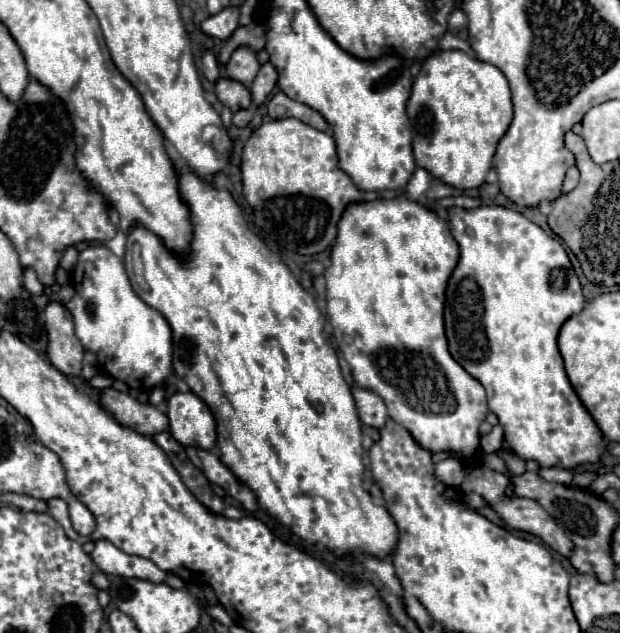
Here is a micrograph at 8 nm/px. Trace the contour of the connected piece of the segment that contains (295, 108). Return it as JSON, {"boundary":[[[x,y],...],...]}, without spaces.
{"boundary":[[[278,92],[270,102],[268,102],[268,116],[270,118],[298,118],[302,120],[304,124],[316,128],[316,130],[328,130],[328,124],[326,120],[316,112],[312,110],[310,106],[302,104],[302,102],[296,102],[292,98],[288,98],[286,94]]]}

